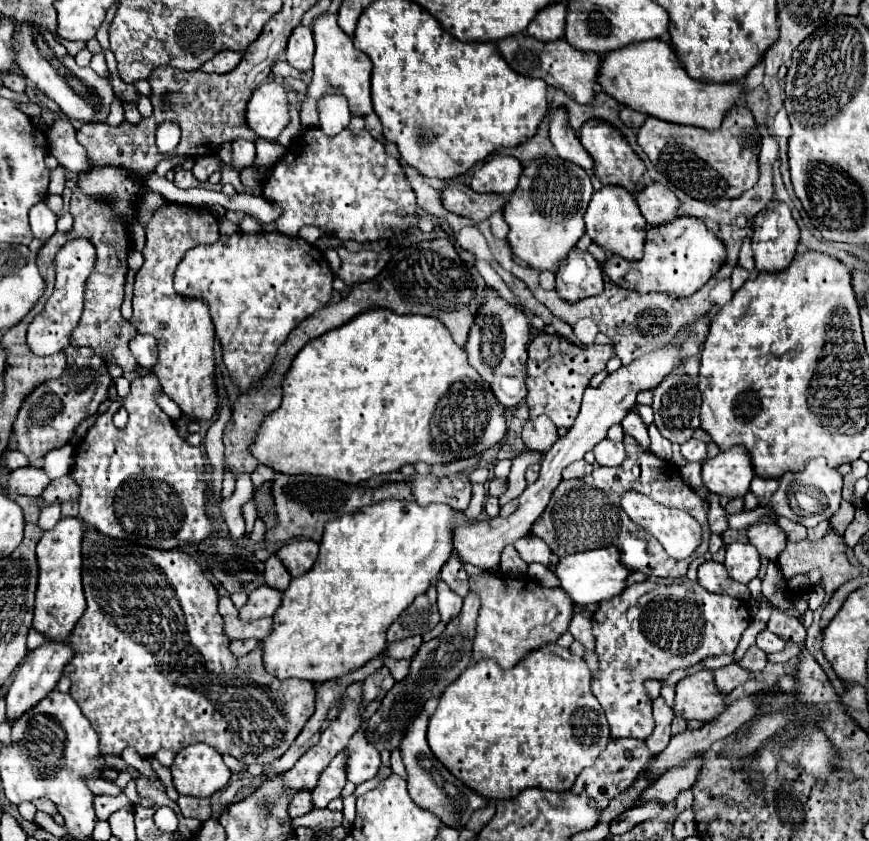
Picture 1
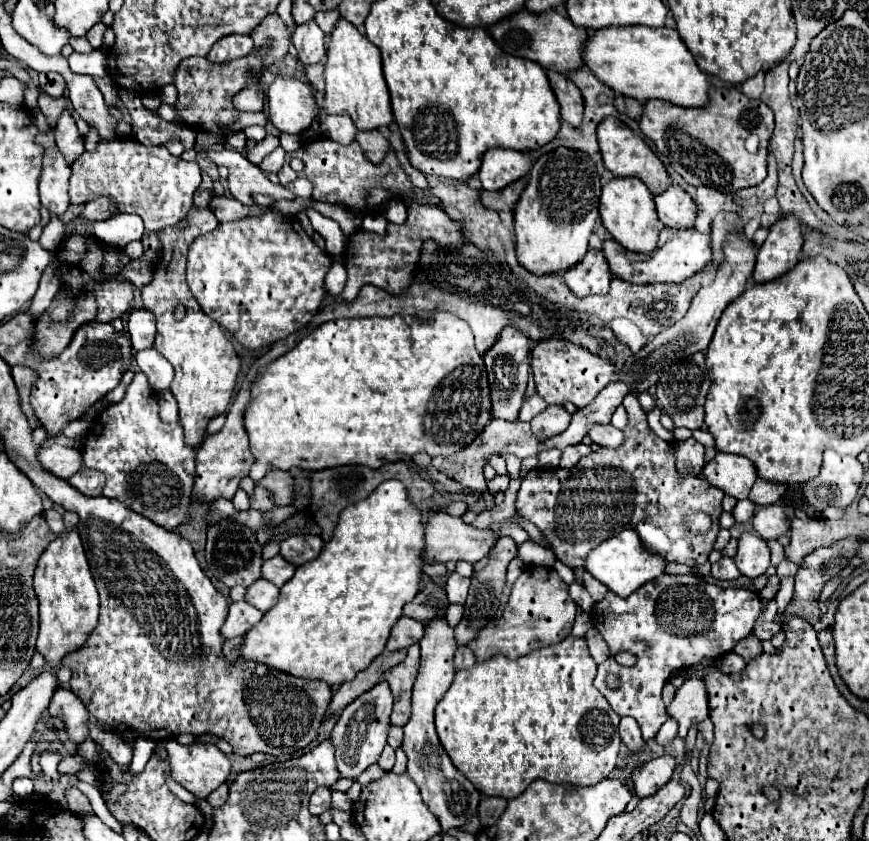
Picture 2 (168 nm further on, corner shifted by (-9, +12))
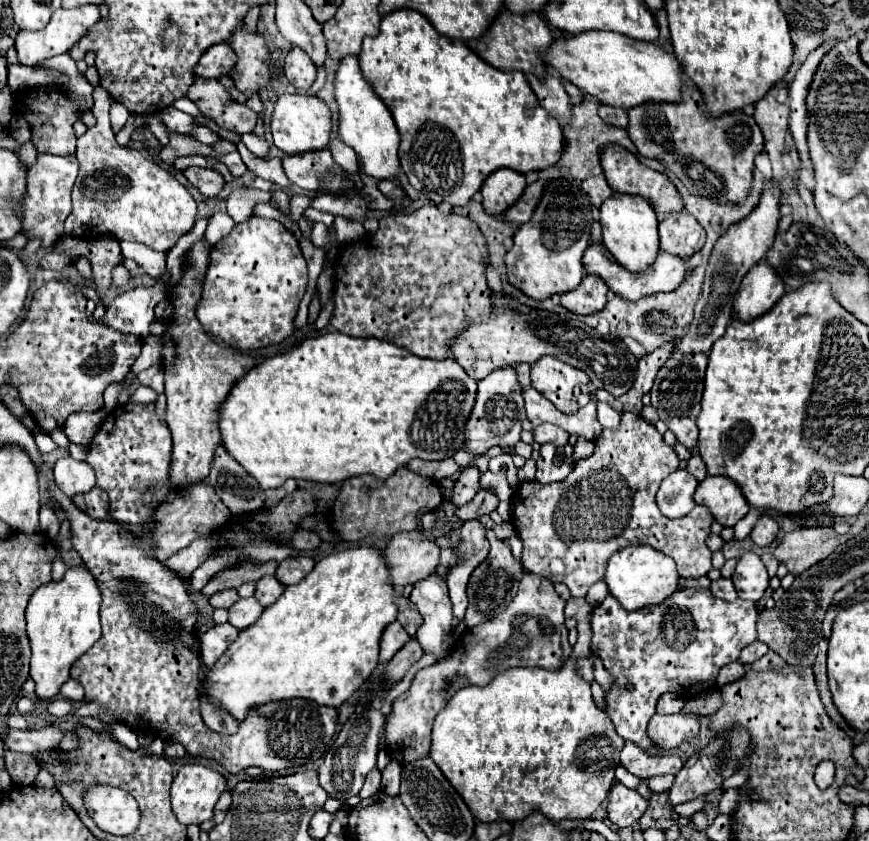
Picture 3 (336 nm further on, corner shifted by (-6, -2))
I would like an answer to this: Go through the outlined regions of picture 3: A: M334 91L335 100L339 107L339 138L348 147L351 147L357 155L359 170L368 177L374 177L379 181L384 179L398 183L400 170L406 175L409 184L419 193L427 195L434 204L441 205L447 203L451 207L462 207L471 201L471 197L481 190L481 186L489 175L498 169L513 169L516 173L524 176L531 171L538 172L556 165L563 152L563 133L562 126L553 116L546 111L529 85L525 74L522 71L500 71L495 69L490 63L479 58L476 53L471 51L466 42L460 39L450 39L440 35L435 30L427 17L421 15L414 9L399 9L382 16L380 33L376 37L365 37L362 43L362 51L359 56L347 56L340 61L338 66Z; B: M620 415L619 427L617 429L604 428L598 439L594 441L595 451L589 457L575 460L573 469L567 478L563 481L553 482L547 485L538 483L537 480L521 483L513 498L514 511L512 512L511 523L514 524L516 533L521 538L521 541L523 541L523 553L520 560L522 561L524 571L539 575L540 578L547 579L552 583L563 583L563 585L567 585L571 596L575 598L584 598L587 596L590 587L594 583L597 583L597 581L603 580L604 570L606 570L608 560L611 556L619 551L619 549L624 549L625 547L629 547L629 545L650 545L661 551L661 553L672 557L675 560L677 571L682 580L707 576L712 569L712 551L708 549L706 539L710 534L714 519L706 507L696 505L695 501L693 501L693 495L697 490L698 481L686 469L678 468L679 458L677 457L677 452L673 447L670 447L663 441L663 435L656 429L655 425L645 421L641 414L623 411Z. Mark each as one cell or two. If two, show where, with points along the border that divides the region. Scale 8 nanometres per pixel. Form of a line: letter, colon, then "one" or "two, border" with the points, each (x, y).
A: two, border (358, 56), (362, 76), (386, 106), (398, 132), (397, 155), (400, 169)
B: two, border (678, 468), (659, 484), (655, 503), (662, 514), (671, 518), (684, 516), (696, 505)

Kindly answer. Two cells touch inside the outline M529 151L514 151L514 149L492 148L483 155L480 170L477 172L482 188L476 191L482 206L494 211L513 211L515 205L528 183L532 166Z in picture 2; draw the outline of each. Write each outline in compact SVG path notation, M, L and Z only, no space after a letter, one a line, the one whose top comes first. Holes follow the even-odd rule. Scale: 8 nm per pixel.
M492 148L483 155L480 170L477 172L482 188L498 191L522 177L528 177L532 166L529 151Z
M522 177L514 183L510 183L498 191L486 191L486 189L480 189L476 191L476 196L479 198L482 206L487 209L493 209L494 211L513 211L515 205L522 194L522 191L528 183L528 177Z

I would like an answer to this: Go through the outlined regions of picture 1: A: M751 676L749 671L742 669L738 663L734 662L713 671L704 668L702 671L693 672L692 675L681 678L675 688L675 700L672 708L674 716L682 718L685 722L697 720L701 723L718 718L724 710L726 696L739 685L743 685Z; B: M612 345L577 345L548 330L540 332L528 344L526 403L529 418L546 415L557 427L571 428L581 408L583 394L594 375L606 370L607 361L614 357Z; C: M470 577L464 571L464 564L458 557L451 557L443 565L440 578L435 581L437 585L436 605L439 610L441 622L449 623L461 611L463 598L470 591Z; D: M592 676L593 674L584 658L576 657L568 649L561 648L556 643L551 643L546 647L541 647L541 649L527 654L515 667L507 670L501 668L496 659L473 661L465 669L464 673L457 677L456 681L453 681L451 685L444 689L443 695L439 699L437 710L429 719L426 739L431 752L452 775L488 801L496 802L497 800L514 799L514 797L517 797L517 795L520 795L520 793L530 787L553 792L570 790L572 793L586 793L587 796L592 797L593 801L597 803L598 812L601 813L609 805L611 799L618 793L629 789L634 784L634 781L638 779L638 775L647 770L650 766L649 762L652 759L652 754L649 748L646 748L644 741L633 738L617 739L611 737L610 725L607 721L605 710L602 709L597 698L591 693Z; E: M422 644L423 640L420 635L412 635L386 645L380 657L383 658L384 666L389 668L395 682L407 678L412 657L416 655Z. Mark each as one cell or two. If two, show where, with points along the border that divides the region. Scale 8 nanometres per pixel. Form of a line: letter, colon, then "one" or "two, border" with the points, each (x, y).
A: two, border (712, 671), (716, 688), (726, 695)
B: one
C: two, border (439, 578), (451, 588), (462, 598)
D: two, border (612, 738), (594, 763), (586, 767), (576, 777), (570, 790)
E: two, border (381, 654), (393, 659), (411, 659)

